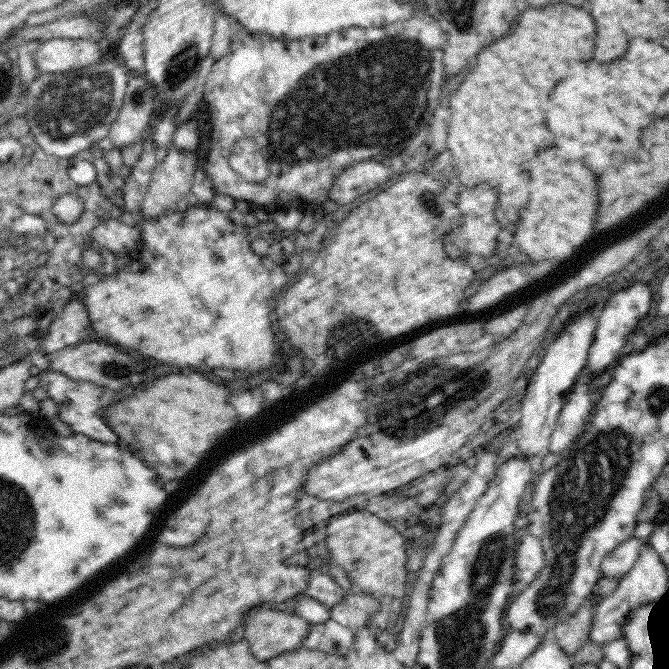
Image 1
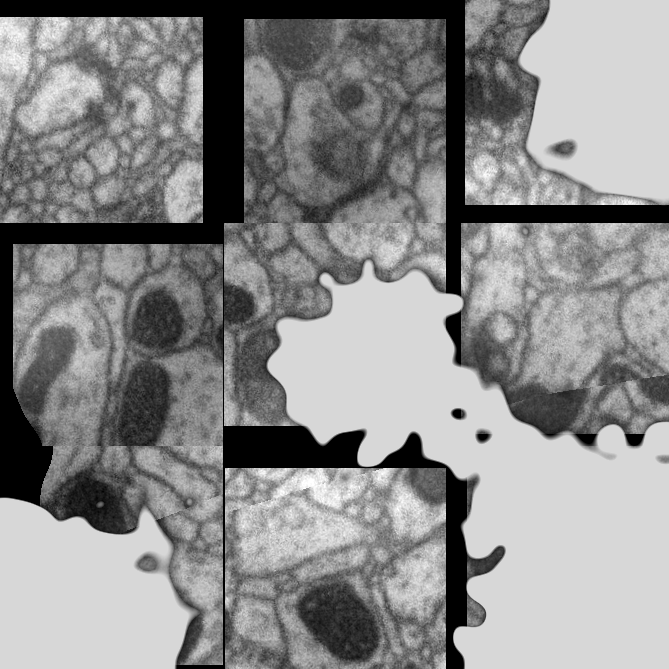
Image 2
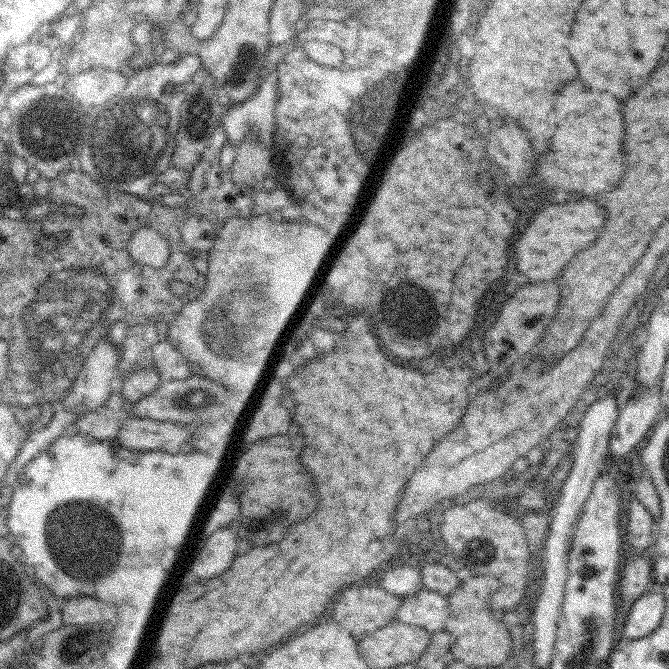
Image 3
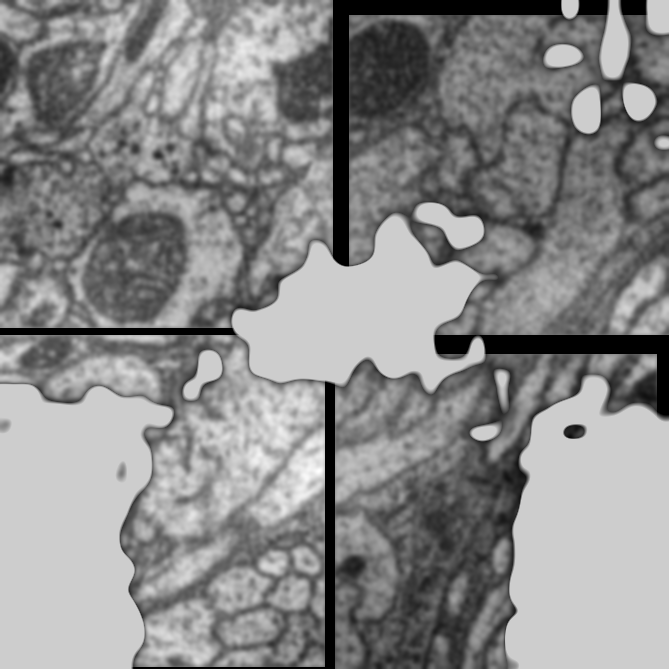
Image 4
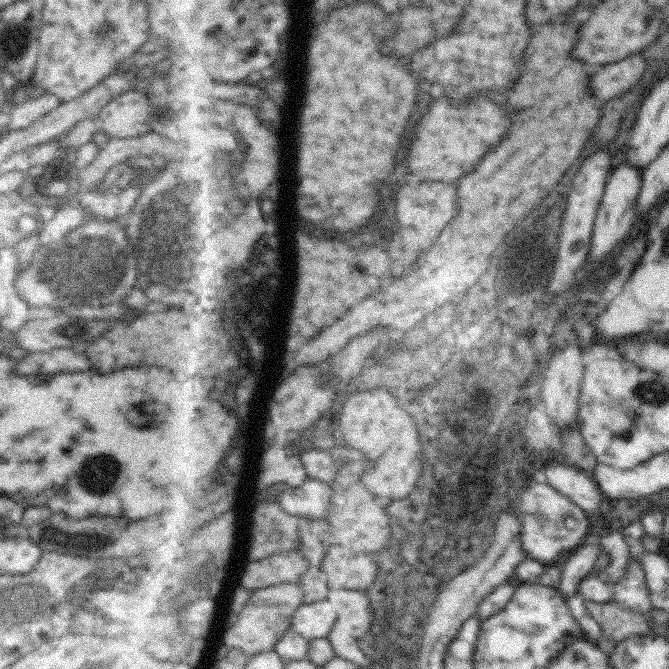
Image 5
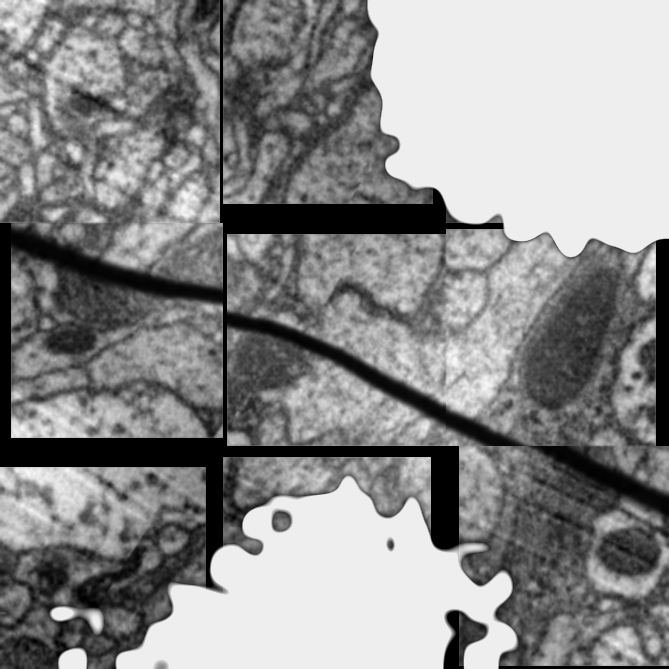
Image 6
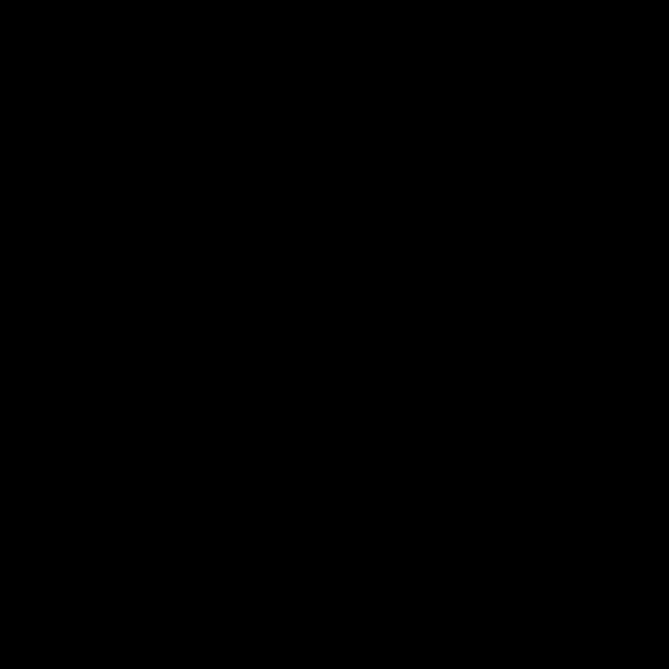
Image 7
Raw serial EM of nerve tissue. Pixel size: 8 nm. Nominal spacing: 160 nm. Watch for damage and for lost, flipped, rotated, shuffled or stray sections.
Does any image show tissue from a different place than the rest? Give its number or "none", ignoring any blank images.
2

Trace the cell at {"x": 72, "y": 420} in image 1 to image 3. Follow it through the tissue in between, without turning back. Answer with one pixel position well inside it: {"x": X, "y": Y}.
{"x": 137, "y": 434}

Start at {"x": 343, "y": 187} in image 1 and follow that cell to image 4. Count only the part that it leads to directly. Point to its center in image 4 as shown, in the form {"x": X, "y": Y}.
{"x": 299, "y": 155}

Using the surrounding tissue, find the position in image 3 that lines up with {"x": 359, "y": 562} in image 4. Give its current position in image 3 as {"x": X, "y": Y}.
{"x": 476, "y": 548}

